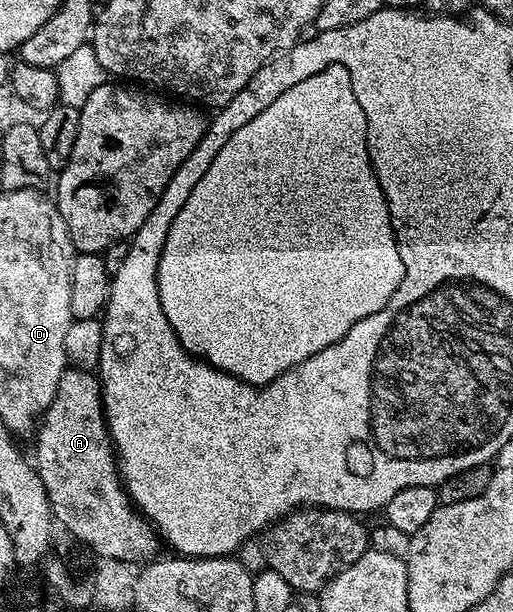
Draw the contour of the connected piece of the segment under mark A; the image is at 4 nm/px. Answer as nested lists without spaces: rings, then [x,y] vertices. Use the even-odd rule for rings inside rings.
[[[68,366],[64,374],[60,374],[56,394],[46,407],[46,411],[42,413],[40,423],[37,425],[37,436],[38,445],[34,448],[32,460],[38,469],[40,482],[44,482],[50,512],[54,515],[55,521],[61,527],[63,524],[84,547],[91,548],[98,558],[149,561],[157,553],[154,551],[160,548],[160,540],[153,527],[136,515],[130,497],[122,487],[114,445],[110,442],[110,431],[106,428],[106,417],[102,411],[101,385],[93,371]]]

